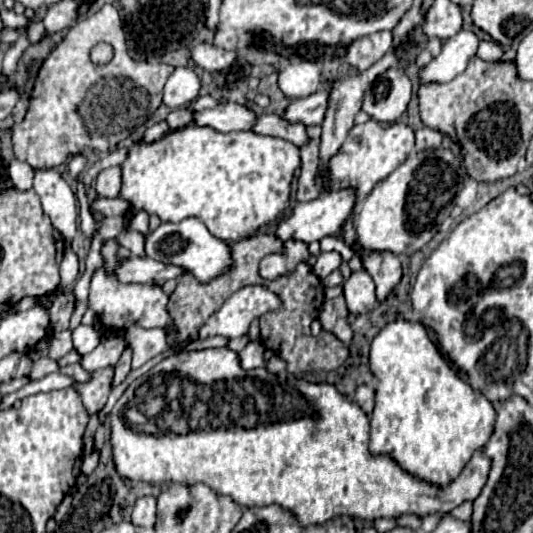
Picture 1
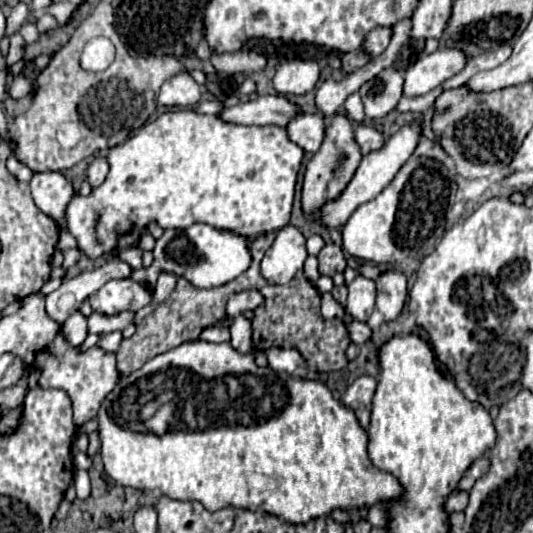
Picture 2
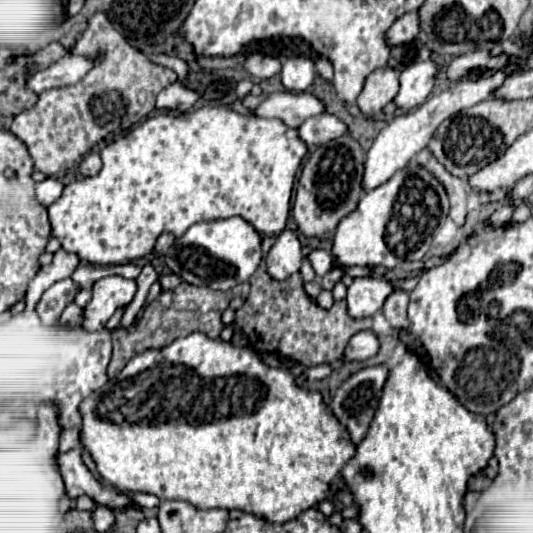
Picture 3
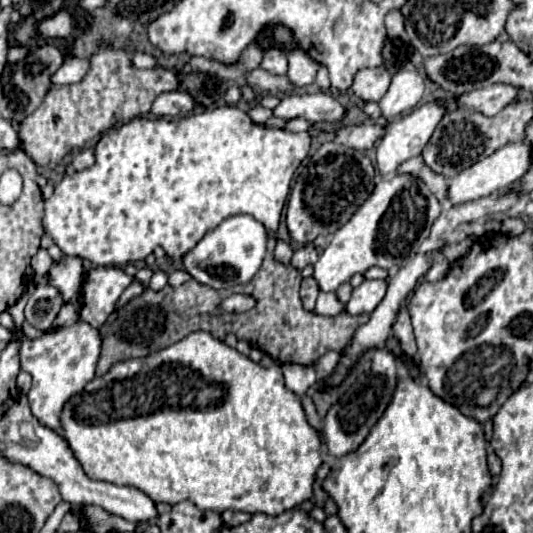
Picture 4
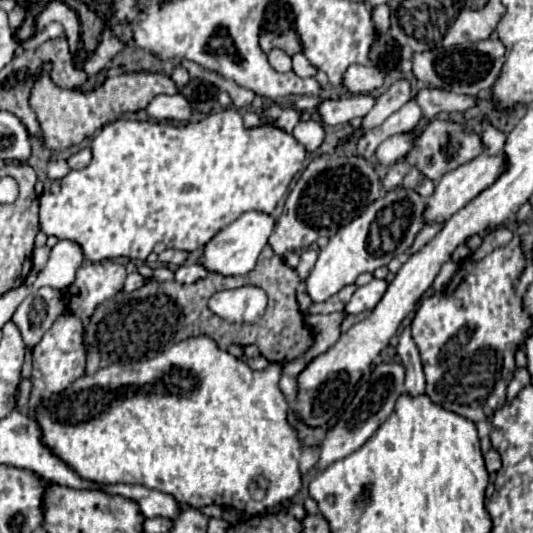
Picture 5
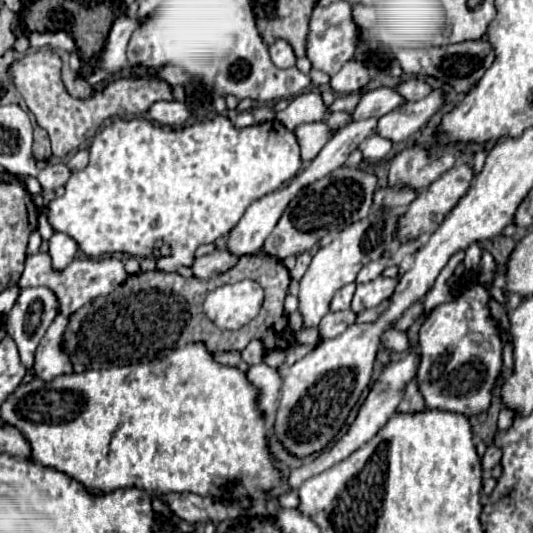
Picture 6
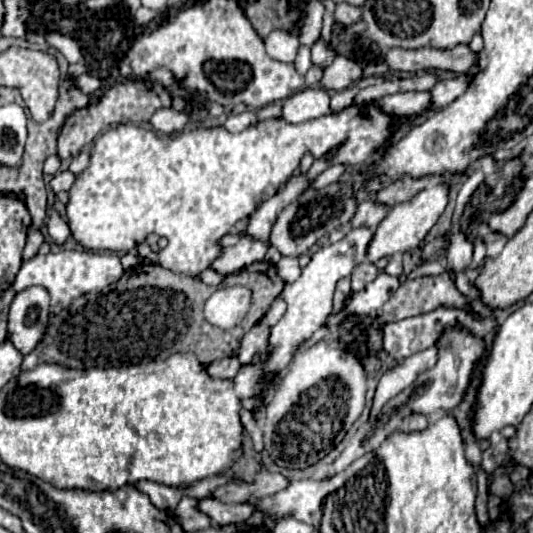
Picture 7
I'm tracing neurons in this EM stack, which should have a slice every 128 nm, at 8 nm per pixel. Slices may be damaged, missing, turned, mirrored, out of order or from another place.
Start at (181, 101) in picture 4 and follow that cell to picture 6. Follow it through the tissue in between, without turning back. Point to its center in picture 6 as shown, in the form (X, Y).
(168, 113)

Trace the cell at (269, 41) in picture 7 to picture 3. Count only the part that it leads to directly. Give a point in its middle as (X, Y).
(261, 67)

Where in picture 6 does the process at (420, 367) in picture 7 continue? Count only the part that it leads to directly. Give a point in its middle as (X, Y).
(382, 403)

